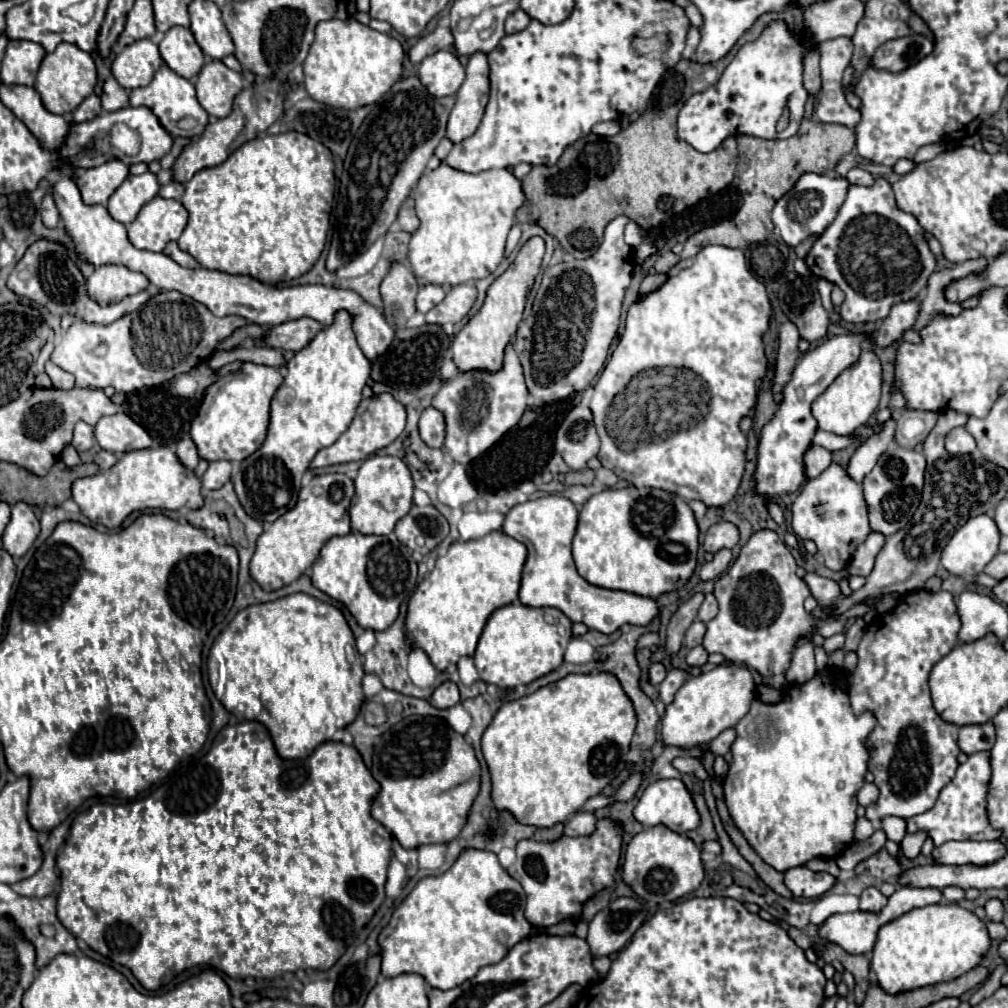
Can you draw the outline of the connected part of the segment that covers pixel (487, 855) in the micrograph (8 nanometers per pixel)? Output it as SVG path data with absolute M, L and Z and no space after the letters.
M462 851L454 865L436 877L424 877L416 883L410 895L392 913L390 923L378 937L382 955L382 975L396 977L402 973L416 973L424 977L430 987L454 989L472 979L480 967L494 965L524 937L532 933L532 925L524 917L526 893L498 863L490 851Z

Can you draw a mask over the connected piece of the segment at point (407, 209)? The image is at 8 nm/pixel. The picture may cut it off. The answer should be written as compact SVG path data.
M408 197L404 201L404 205L400 207L400 213L398 213L398 225L402 231L408 231L408 233L414 233L420 225L418 217L416 217L416 211L414 211L414 199Z

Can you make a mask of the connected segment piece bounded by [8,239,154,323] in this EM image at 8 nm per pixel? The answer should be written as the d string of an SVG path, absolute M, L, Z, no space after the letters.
M40 239L36 243L32 243L28 247L28 251L24 253L24 257L18 261L18 265L14 267L14 271L8 277L8 287L14 293L32 299L38 305L44 305L54 315L76 313L78 317L82 317L84 321L90 321L90 323L112 323L112 321L124 317L126 313L136 311L138 307L142 307L142 303L148 303L154 297L154 293L150 293L150 291L140 291L132 297L122 299L120 303L116 303L112 307L100 307L96 301L92 301L84 293L82 281L84 281L84 277L78 271L78 267L74 265L74 261L68 259L66 249L58 243Z

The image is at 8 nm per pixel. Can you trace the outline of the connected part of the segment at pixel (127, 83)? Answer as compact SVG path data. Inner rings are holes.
M140 39L116 55L112 73L124 89L136 89L146 87L162 63L158 45L150 39Z

